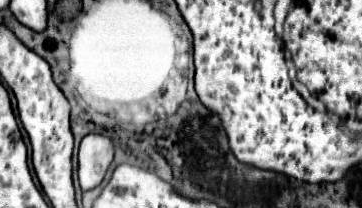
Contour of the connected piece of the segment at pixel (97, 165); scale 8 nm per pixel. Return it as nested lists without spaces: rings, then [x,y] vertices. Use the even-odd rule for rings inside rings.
[[[87,134],[79,146],[79,184],[83,190],[99,186],[113,160],[113,144],[107,136]]]

